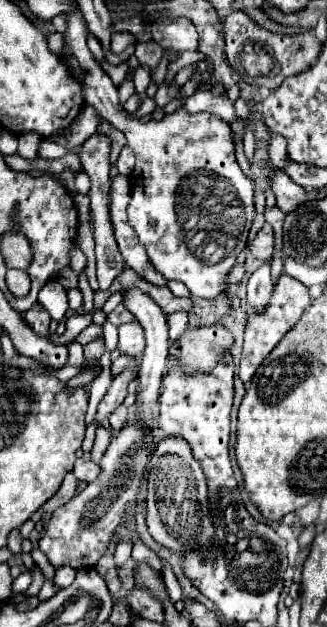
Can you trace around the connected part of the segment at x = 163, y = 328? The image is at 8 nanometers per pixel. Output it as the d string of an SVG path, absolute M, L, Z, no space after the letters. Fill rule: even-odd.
M123 287L121 295L123 295L123 305L135 315L135 319L145 329L147 347L141 357L141 373L137 377L139 389L137 389L135 407L137 407L137 417L145 423L145 427L149 427L149 425L155 425L155 415L159 413L159 405L157 405L159 403L159 389L161 389L161 379L165 375L165 367L167 367L167 349L169 349L167 321L165 321L165 313L161 311L161 307L147 293L143 293L139 287Z

